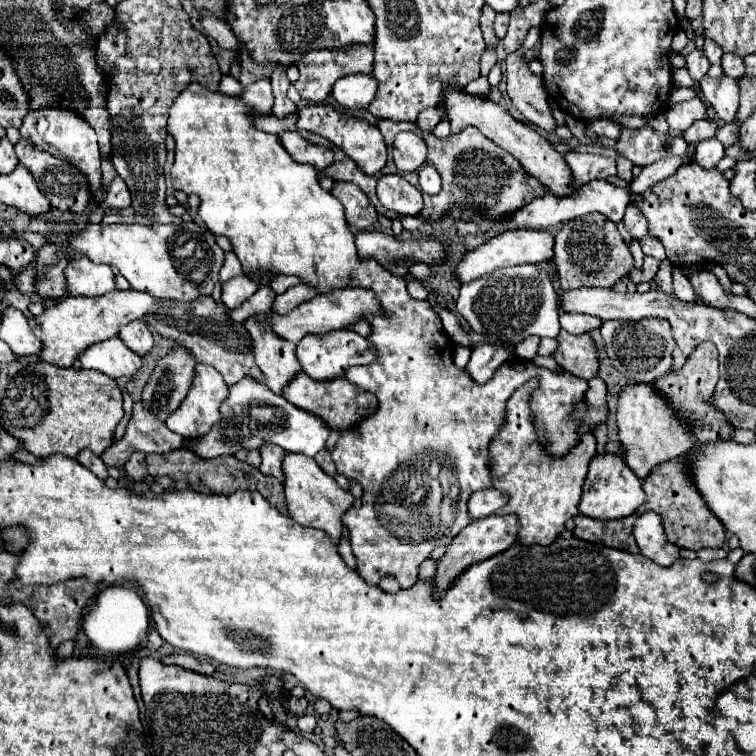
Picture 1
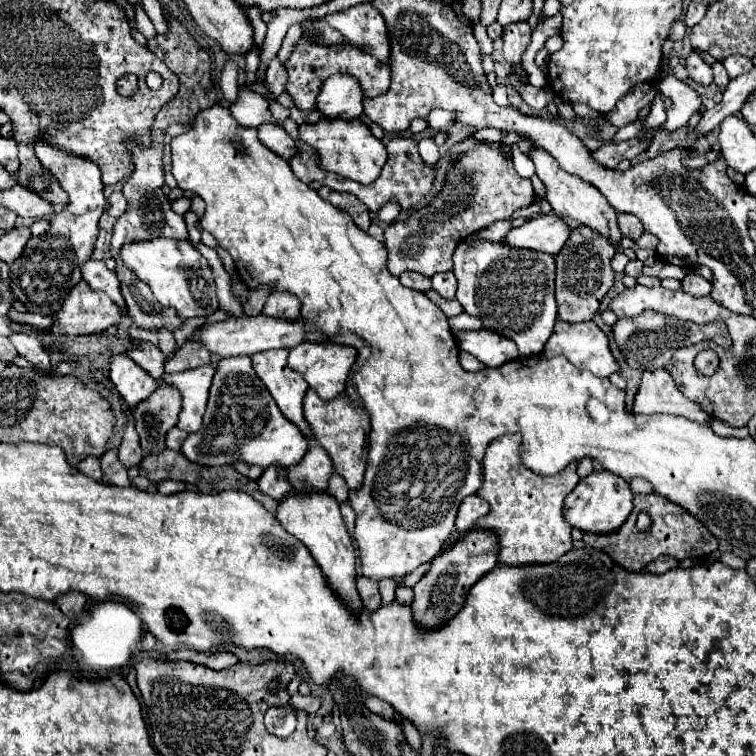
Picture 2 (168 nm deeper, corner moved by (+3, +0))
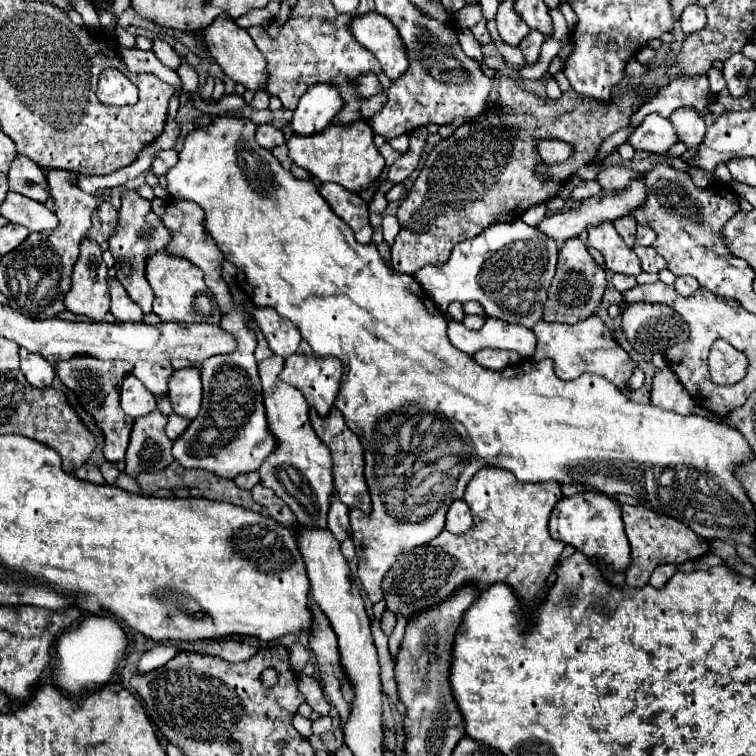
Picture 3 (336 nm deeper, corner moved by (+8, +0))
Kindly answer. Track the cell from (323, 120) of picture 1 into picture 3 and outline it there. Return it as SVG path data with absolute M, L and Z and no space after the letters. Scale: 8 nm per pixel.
M366 121L350 125L332 123L328 129L314 133L312 137L298 137L298 133L294 133L286 145L290 149L290 159L298 167L310 171L322 183L338 183L352 193L366 189L384 169L384 159L374 145L374 133Z

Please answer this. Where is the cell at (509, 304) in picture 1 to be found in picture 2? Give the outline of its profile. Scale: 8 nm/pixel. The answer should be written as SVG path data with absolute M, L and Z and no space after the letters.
M461 241L453 253L453 273L457 277L457 301L471 315L481 317L485 329L493 329L495 333L505 333L511 337L521 357L539 355L549 335L553 333L553 325L557 321L557 303L555 303L555 257L549 253L539 253L531 249L515 249L505 245L503 241Z

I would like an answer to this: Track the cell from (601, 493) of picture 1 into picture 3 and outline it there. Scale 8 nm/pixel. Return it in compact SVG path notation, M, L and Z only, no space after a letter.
M582 491L576 493L572 497L562 497L552 515L550 515L550 535L562 543L574 545L578 551L582 551L588 557L600 557L608 563L608 567L612 567L614 571L624 571L630 563L630 545L624 533L624 523L622 523L622 511L620 505L606 493L596 493L596 491Z

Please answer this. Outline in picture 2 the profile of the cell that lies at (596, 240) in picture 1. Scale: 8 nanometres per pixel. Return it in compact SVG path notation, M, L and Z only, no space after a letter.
M579 227L571 233L569 241L565 243L565 249L557 253L557 279L555 279L555 297L557 297L557 309L559 319L569 323L579 321L591 321L593 315L599 311L601 299L607 295L607 291L613 285L613 269L611 269L611 257L617 249L605 241L599 233L593 233L593 229Z

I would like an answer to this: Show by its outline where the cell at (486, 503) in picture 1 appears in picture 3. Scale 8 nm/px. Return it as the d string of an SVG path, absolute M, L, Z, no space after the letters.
M458 499L458 501L454 501L452 505L450 505L450 509L448 509L448 515L446 515L446 531L450 531L450 533L464 533L464 531L468 531L470 529L470 525L472 525L472 511L470 511L470 507L466 505L466 501L462 501L462 499Z

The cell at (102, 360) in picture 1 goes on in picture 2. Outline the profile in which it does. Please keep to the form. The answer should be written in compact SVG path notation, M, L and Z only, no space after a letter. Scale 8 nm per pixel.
M111 357L107 369L109 379L115 383L117 391L123 395L131 409L145 401L159 387L159 381L153 381L153 377L149 377L129 357Z

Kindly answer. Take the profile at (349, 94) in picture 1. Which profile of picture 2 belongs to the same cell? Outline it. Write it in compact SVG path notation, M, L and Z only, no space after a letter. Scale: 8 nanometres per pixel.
M329 77L317 95L317 111L325 119L355 119L363 113L363 93L353 77Z

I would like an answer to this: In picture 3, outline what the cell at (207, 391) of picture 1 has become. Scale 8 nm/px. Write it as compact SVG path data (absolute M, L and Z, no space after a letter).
M186 367L172 373L168 379L168 395L174 407L174 413L186 419L194 419L200 411L202 403L202 385L200 385L200 369Z

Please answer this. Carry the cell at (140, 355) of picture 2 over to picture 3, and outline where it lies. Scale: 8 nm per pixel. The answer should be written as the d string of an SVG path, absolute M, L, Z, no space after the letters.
M138 361L136 365L134 365L134 369L132 369L132 373L144 383L144 387L148 389L148 391L152 391L154 395L164 395L164 393L168 393L168 387L166 387L166 383L168 383L168 377L172 375L172 365L170 365L170 361L168 361L168 365L166 367L160 367L160 365L152 365L152 363L148 363L148 361Z

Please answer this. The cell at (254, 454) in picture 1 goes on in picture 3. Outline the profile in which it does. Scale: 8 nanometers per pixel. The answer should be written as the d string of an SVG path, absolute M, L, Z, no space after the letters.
M252 471L252 473L242 473L240 477L234 479L234 483L236 483L240 489L252 489L258 481L260 481L260 477L258 477L256 471Z

